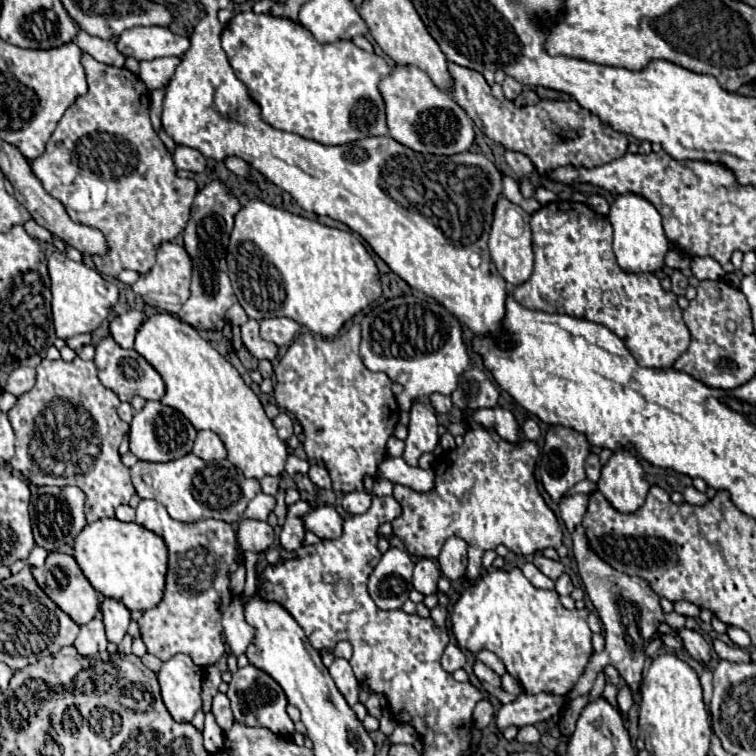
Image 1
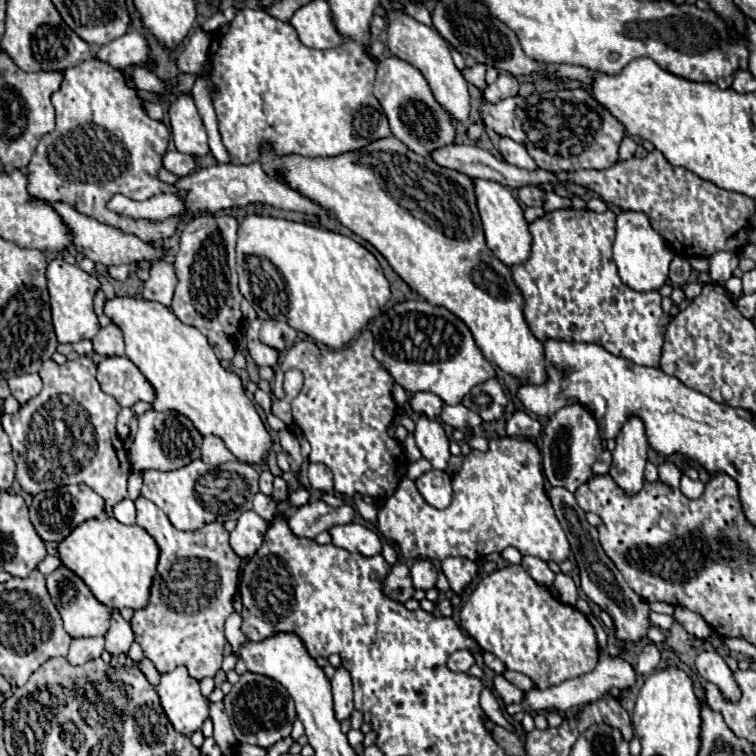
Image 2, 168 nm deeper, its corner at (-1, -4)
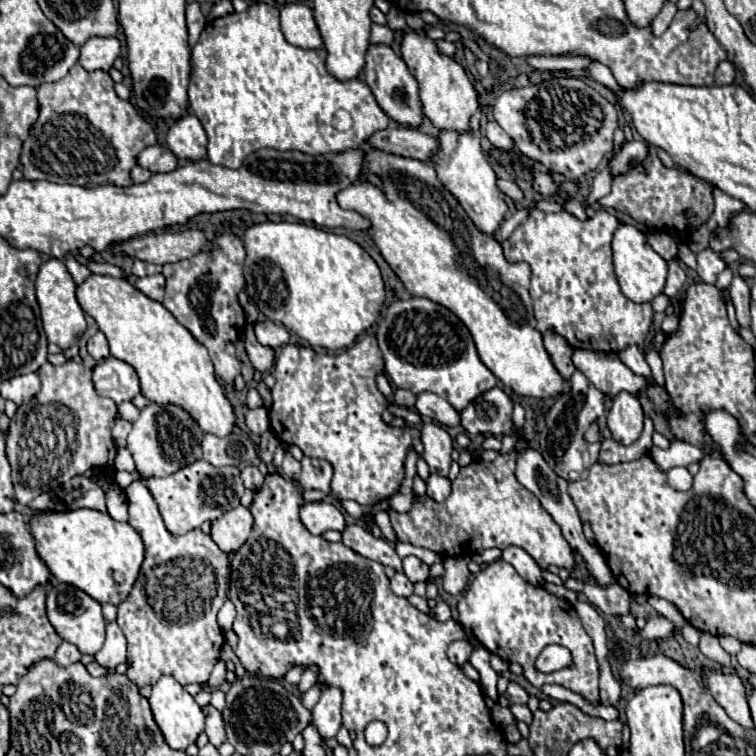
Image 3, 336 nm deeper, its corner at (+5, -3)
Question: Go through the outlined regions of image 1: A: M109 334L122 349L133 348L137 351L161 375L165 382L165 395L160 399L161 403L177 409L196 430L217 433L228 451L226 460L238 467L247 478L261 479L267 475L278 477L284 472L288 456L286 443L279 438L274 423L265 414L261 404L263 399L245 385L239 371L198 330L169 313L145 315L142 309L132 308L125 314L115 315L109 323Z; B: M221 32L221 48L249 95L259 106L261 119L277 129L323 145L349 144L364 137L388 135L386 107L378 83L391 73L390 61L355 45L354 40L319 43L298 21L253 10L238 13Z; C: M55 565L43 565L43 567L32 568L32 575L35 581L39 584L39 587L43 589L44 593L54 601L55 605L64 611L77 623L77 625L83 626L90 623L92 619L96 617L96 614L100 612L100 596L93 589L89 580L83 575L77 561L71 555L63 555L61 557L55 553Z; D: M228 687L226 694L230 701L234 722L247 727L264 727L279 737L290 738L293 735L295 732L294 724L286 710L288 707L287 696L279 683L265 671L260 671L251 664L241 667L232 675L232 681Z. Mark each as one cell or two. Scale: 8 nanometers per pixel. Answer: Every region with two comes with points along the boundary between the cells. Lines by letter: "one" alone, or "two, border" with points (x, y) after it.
A: two, border (146, 315), (136, 329), (133, 347)
B: one
C: one
D: one

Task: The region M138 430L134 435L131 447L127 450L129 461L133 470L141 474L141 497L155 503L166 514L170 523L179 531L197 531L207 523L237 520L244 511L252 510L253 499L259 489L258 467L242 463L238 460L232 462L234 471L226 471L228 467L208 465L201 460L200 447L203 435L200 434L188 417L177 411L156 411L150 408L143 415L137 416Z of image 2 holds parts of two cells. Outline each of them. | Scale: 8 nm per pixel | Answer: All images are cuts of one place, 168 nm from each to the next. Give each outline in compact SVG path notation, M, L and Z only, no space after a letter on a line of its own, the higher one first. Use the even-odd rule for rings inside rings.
M150 408L143 415L137 416L138 430L134 435L131 447L127 450L133 470L141 473L148 469L173 471L201 458L200 447L203 435L200 434L188 417L177 411L156 411Z
M198 458L188 463L188 465L184 465L184 467L179 467L173 471L148 469L140 473L143 479L141 497L155 503L166 514L175 529L179 531L197 531L197 529L201 529L207 523L222 523L228 519L237 520L244 511L252 510L253 499L260 492L258 482L260 469L238 460L232 462L231 467L234 467L234 471L226 471L228 469L226 466L208 465L201 458Z

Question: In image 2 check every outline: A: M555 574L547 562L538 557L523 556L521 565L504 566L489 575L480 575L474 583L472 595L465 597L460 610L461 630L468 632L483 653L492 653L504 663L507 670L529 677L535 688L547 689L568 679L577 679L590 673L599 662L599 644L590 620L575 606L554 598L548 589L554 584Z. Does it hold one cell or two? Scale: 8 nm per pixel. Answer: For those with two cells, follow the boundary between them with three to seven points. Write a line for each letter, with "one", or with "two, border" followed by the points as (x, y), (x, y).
A: two, border (520, 566), (538, 583), (547, 588)

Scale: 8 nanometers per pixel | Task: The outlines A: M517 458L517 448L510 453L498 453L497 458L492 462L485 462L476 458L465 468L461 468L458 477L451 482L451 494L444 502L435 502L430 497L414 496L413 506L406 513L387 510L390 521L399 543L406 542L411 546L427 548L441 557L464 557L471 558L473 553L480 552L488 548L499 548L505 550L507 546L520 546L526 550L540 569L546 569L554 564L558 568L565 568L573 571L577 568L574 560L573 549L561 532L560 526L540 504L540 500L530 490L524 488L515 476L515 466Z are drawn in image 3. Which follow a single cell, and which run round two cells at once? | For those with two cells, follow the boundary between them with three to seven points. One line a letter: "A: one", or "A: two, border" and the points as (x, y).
A: one

